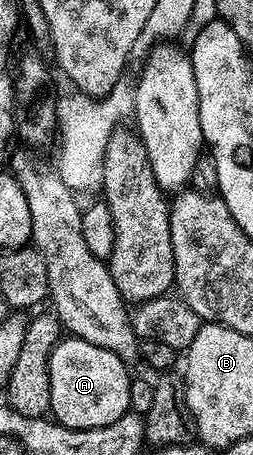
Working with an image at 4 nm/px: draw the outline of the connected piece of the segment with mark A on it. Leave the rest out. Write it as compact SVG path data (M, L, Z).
M69 335L57 342L51 351L49 374L51 375L51 403L49 408L58 425L66 425L72 429L90 429L91 427L107 427L107 423L115 423L129 408L130 366L119 355L107 351L103 347L95 347L95 343L87 343L83 339Z

